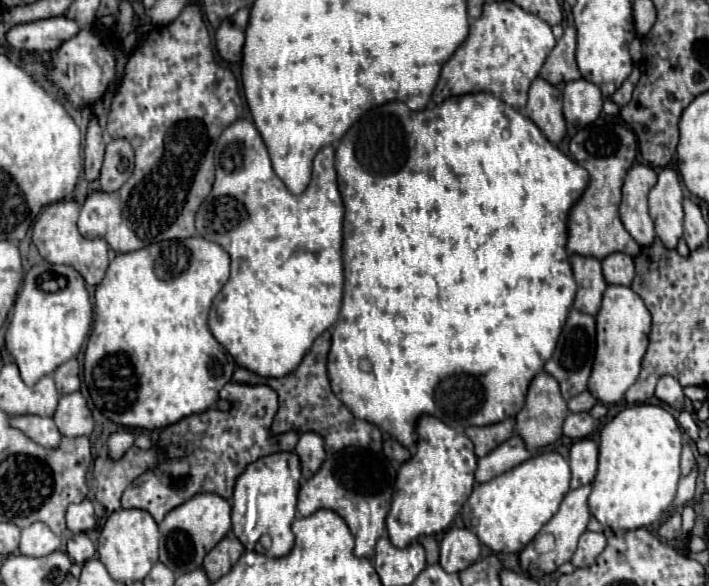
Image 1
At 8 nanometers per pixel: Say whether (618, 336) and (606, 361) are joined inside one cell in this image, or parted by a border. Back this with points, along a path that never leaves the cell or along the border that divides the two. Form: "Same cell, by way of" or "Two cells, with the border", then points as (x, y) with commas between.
Same cell, by way of (619, 353)

